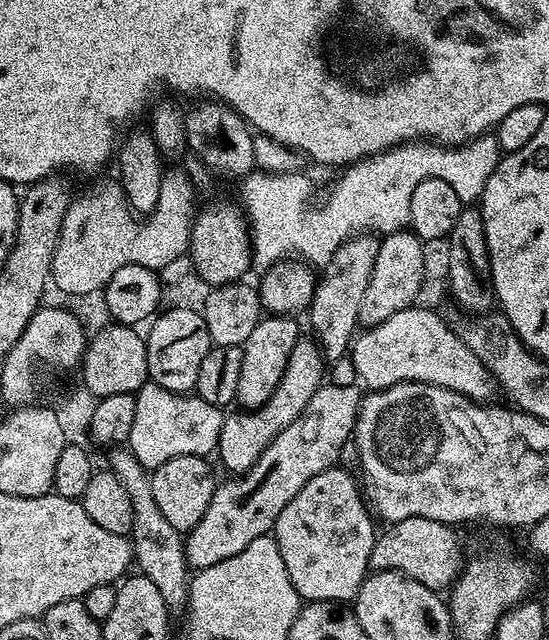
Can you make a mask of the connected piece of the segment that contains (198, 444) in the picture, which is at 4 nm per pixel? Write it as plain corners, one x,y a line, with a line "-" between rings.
147,381
138,389
134,399
136,417
132,419
128,448
147,470
153,472
160,464
176,456
210,456
217,451
223,411
208,404
208,400
198,397
197,393
173,394
168,388

